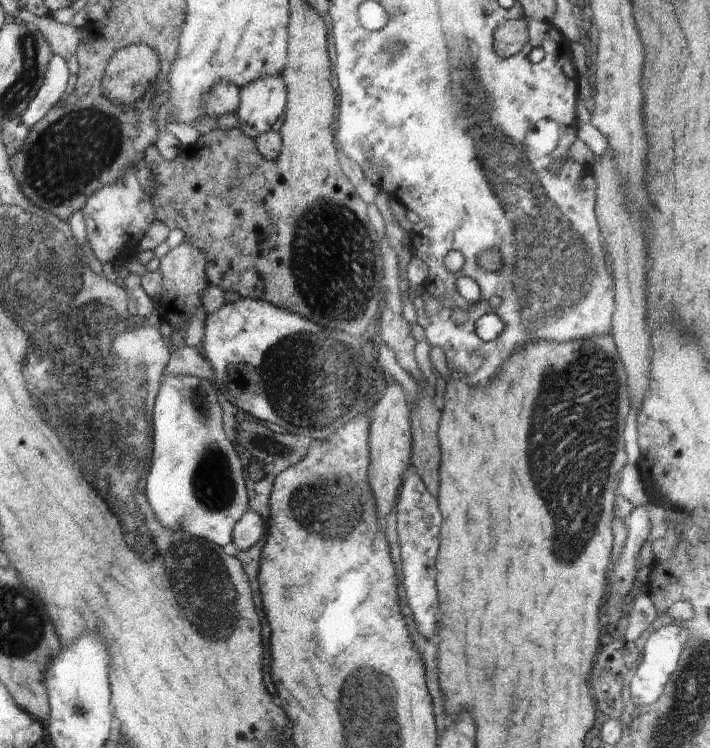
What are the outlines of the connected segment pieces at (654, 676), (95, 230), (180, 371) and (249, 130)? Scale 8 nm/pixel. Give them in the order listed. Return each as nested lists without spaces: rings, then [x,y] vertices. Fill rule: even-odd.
[[[666,625],[658,628],[648,635],[643,643],[642,662],[640,662],[632,680],[630,680],[629,691],[634,704],[652,704],[662,694],[664,686],[670,680],[672,672],[676,670],[684,645],[689,641],[691,630],[680,625]]]
[[[138,164],[138,168],[135,165],[123,172],[114,184],[101,188],[85,199],[84,206],[81,208],[87,240],[90,242],[94,256],[101,263],[118,263],[116,261],[118,256],[129,250],[130,238],[142,238],[146,228],[157,220],[157,212],[150,203],[152,194],[157,190],[154,174],[146,172],[142,164]]]
[[[185,344],[177,345],[176,350],[172,352],[165,372],[173,375],[192,375],[209,381],[213,378],[211,362],[202,355],[200,349],[187,347]]]
[[[280,76],[257,78],[239,88],[238,126],[251,139],[272,130],[287,103],[287,88]]]

